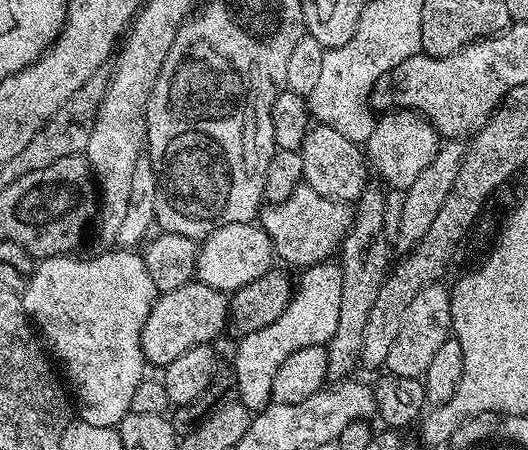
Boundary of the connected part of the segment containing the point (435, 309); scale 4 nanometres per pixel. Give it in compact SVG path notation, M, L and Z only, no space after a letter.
M443 281L430 284L414 296L410 308L406 308L406 316L402 316L402 328L398 328L398 337L390 347L390 356L386 356L384 366L387 373L394 376L410 376L423 379L426 368L430 368L433 356L439 346L446 344L452 334L452 313L450 300L452 299L449 287Z

